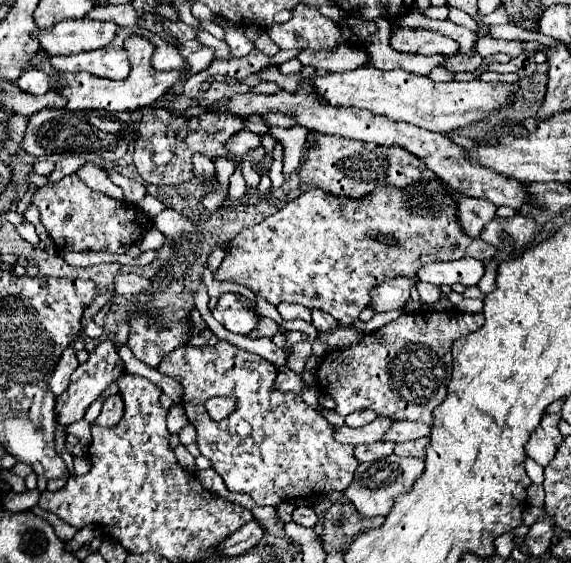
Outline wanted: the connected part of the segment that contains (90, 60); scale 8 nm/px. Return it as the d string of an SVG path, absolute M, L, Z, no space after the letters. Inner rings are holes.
M138 25L134 31L120 27L116 31L116 37L112 39L112 43L108 43L106 47L94 49L94 51L84 51L84 53L70 55L70 57L52 57L50 63L60 73L86 71L86 73L92 73L96 77L126 79L130 73L130 65L128 65L128 57L126 57L126 51L122 47L122 41L126 39L126 35L134 35L134 33L142 35L144 31L148 31L148 29L142 29Z

